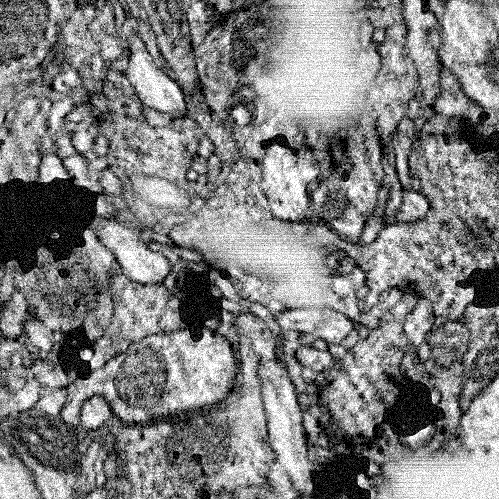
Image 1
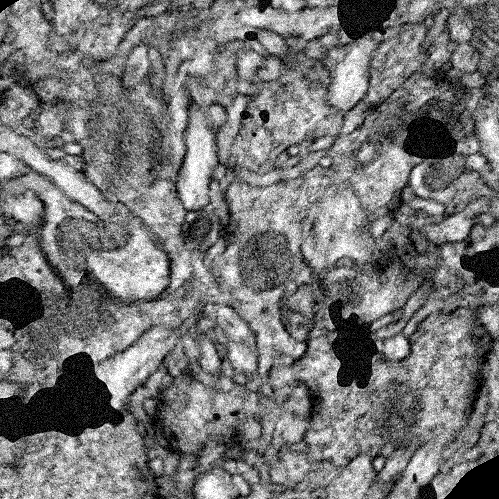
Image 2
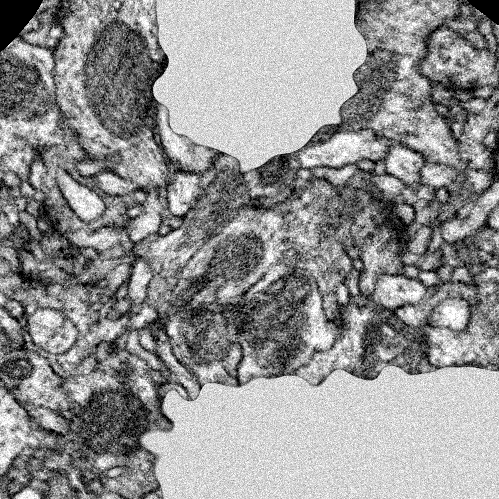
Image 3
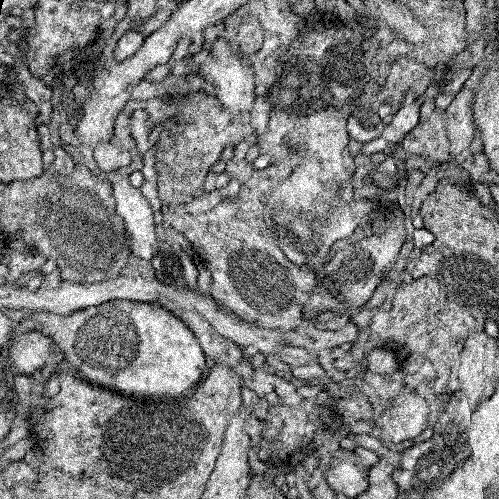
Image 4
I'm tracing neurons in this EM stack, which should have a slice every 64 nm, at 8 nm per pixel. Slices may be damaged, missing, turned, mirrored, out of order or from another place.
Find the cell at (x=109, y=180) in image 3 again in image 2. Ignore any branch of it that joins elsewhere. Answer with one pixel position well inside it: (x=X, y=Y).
(x=162, y=378)

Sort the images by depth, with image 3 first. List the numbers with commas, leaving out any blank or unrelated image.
3, 4, 2, 1

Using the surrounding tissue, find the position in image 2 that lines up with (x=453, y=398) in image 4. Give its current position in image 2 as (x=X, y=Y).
(x=333, y=471)

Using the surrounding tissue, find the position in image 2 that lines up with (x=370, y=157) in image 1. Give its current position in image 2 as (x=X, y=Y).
(x=405, y=287)

